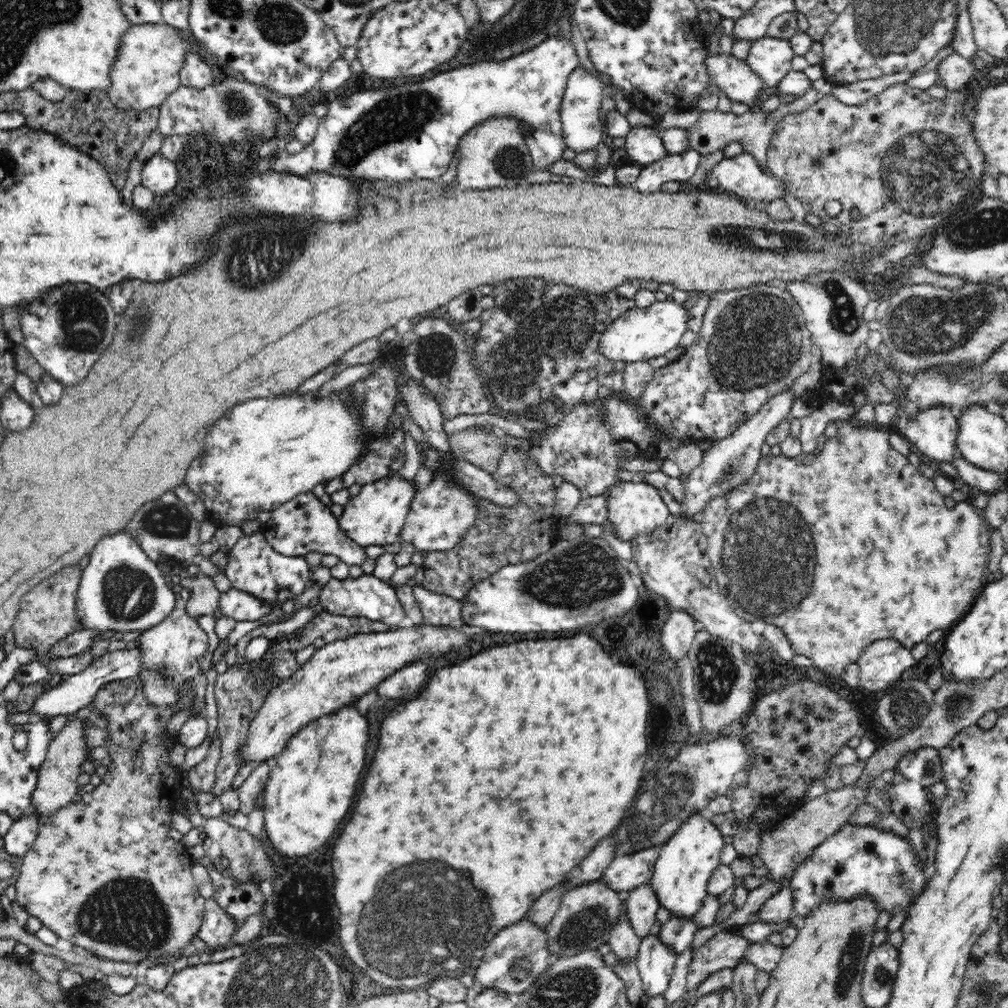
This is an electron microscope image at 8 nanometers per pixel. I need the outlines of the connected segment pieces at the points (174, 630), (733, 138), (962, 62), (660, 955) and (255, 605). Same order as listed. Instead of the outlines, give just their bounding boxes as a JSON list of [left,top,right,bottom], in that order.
[[138,608,208,706],[687,87,822,171],[936,53,976,90],[636,935,677,998],[219,589,287,622]]

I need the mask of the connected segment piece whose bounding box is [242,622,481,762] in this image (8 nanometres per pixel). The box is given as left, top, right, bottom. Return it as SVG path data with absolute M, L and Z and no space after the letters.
M424 622L411 627L404 624L384 632L356 633L317 648L298 672L270 690L266 702L250 724L248 738L242 748L242 762L266 761L280 754L290 738L309 722L358 703L364 694L375 690L380 682L422 656L430 660L432 656L460 652L476 639L476 634L481 633L463 622L460 625L442 626Z

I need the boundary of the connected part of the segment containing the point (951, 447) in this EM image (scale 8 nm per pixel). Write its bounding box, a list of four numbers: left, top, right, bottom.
[904,407,962,466]

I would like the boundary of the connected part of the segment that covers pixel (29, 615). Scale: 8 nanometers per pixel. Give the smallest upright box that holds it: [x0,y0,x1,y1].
[11,564,85,668]

